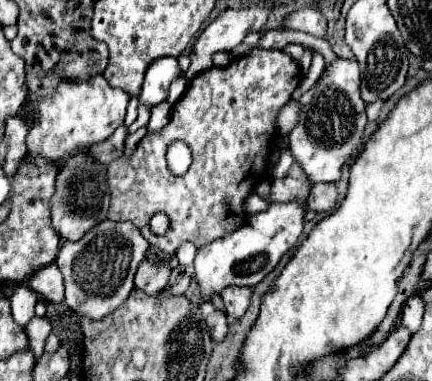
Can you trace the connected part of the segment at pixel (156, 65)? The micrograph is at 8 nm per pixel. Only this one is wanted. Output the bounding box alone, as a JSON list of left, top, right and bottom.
[138,57,180,105]

